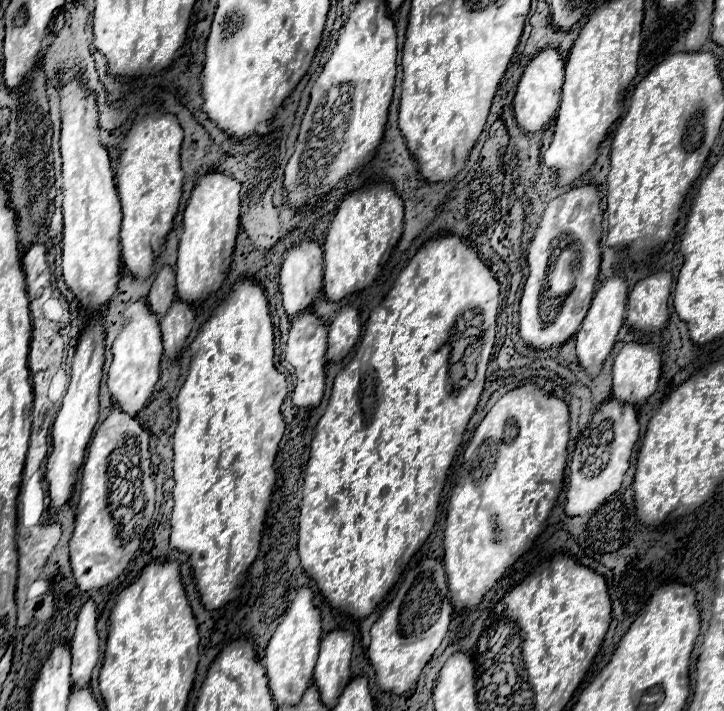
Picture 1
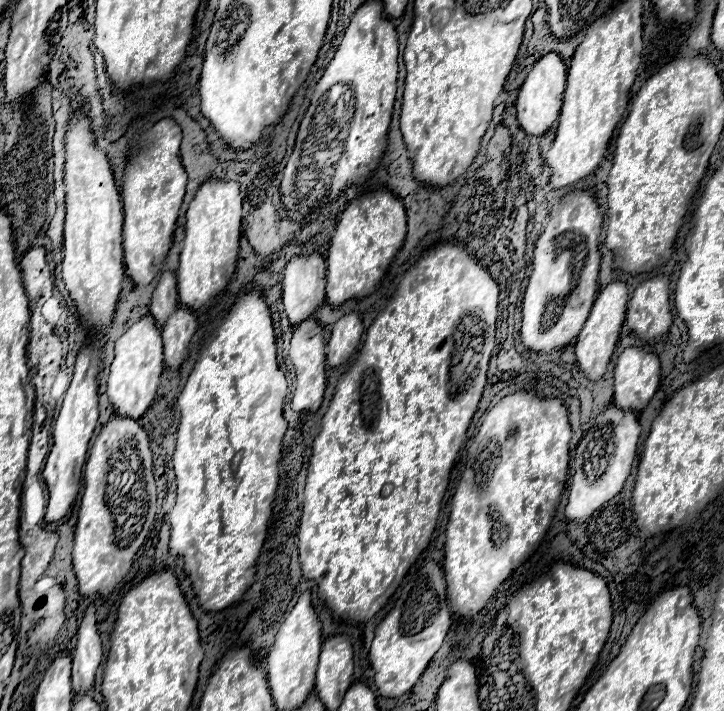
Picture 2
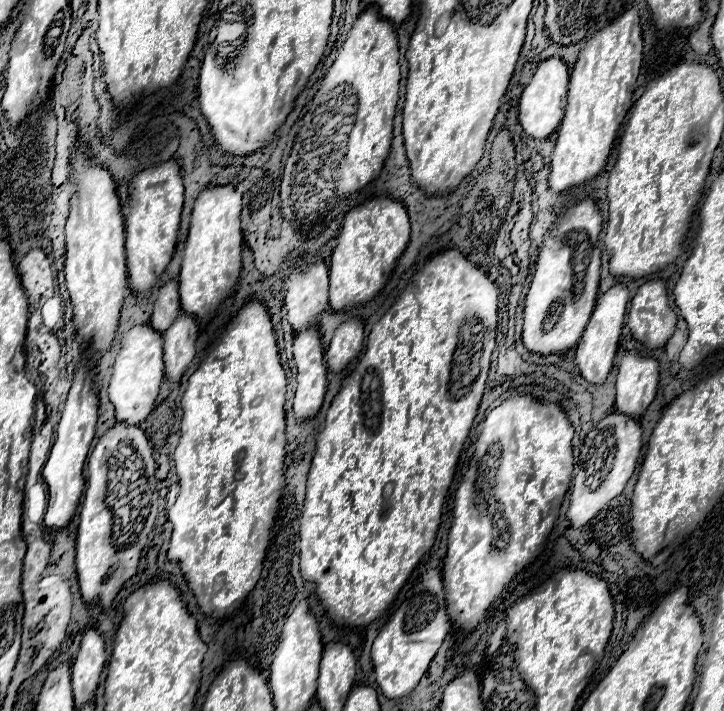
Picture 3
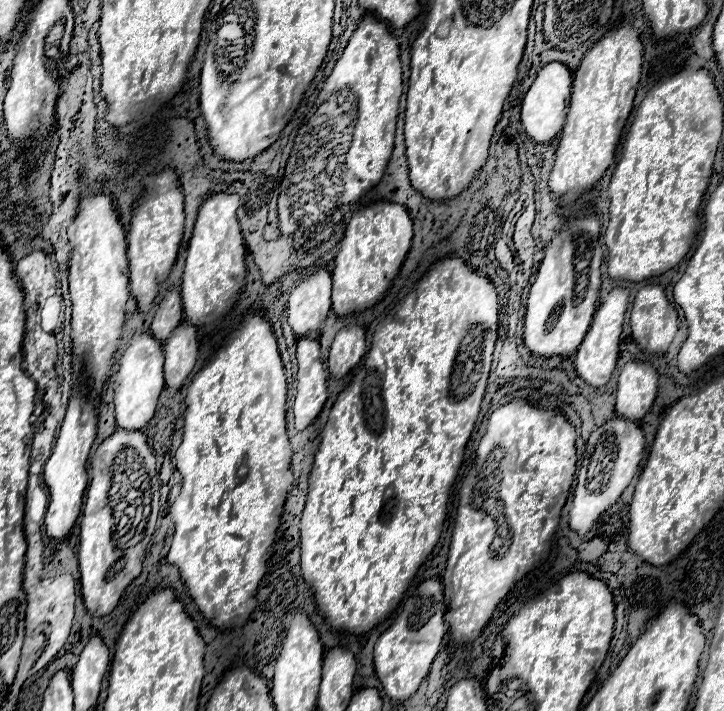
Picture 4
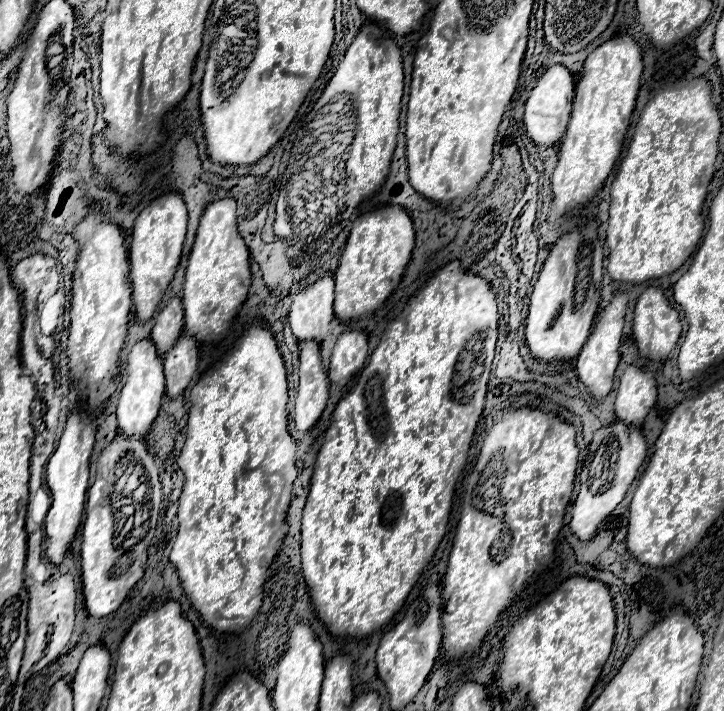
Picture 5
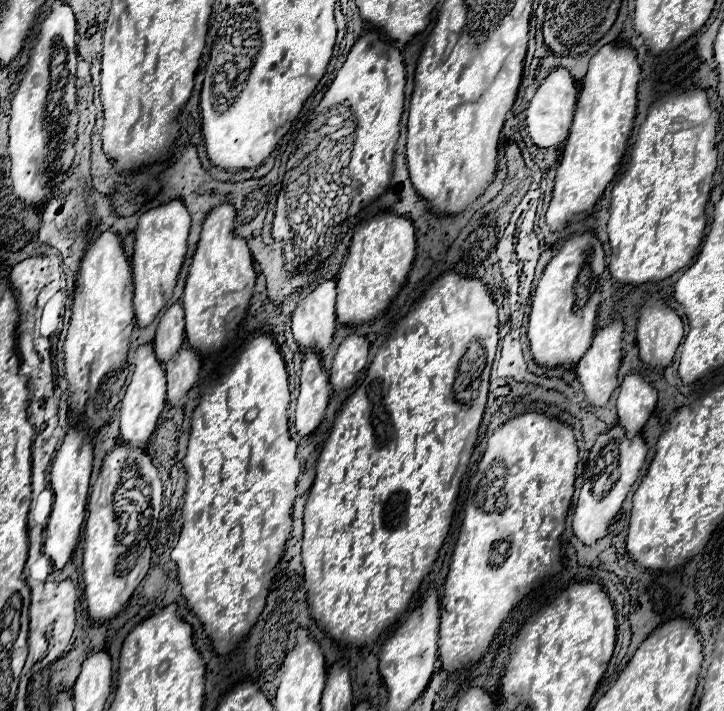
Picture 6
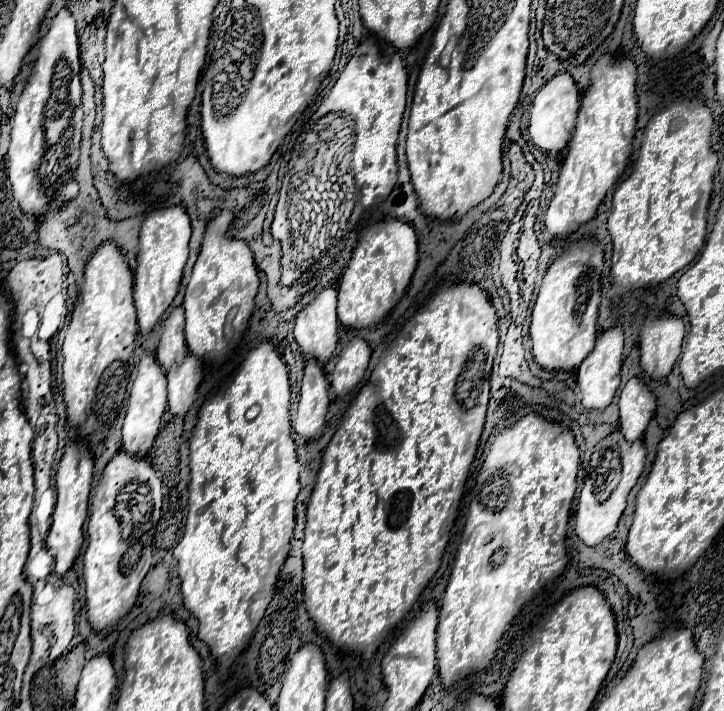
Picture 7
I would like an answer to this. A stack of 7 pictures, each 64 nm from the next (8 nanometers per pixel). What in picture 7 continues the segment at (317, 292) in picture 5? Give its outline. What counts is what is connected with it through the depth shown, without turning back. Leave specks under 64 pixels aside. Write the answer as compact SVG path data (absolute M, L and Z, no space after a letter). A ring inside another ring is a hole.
M324 288L310 304L296 314L294 338L306 358L318 358L324 366L338 342L338 320L336 320L336 288Z

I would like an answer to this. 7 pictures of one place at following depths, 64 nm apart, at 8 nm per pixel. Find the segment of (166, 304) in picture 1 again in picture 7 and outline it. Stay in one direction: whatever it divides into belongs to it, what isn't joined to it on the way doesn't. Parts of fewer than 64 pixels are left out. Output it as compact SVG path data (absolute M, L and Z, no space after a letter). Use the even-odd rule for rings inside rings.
M174 308L162 326L162 336L156 350L158 364L168 370L172 364L182 362L182 358L188 354L186 338L184 338L184 310Z

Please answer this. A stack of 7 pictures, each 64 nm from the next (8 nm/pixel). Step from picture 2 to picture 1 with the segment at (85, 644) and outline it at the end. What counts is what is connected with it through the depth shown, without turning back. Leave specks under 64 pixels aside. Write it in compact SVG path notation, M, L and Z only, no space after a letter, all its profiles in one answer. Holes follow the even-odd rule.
M92 598L82 606L78 614L78 624L74 638L70 642L72 648L72 682L78 688L86 688L90 684L90 674L98 664L98 634L96 634L96 604Z

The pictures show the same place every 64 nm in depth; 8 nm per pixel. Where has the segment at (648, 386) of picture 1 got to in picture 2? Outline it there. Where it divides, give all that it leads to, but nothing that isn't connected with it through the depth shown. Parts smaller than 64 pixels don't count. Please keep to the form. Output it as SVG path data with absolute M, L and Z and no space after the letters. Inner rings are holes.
M626 348L614 368L614 404L640 412L660 384L660 360L642 348Z

